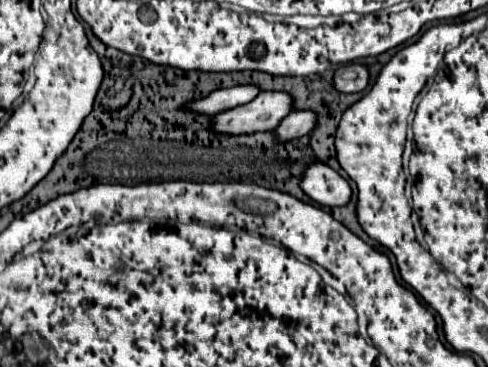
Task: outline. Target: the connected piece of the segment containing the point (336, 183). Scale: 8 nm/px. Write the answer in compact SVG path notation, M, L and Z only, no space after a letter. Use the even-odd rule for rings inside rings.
M310 162L302 172L300 186L306 196L322 206L344 206L350 196L350 184L324 162Z

